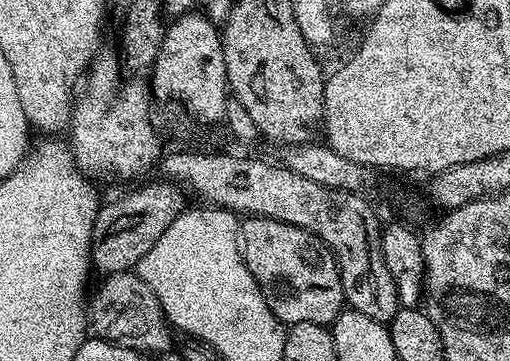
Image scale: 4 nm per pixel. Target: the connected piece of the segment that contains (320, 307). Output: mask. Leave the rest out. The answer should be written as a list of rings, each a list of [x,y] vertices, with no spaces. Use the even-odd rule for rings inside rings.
[[[248,216],[241,224],[243,261],[263,291],[269,310],[284,325],[301,322],[334,324],[344,311],[341,274],[331,247],[301,226],[268,216]]]

